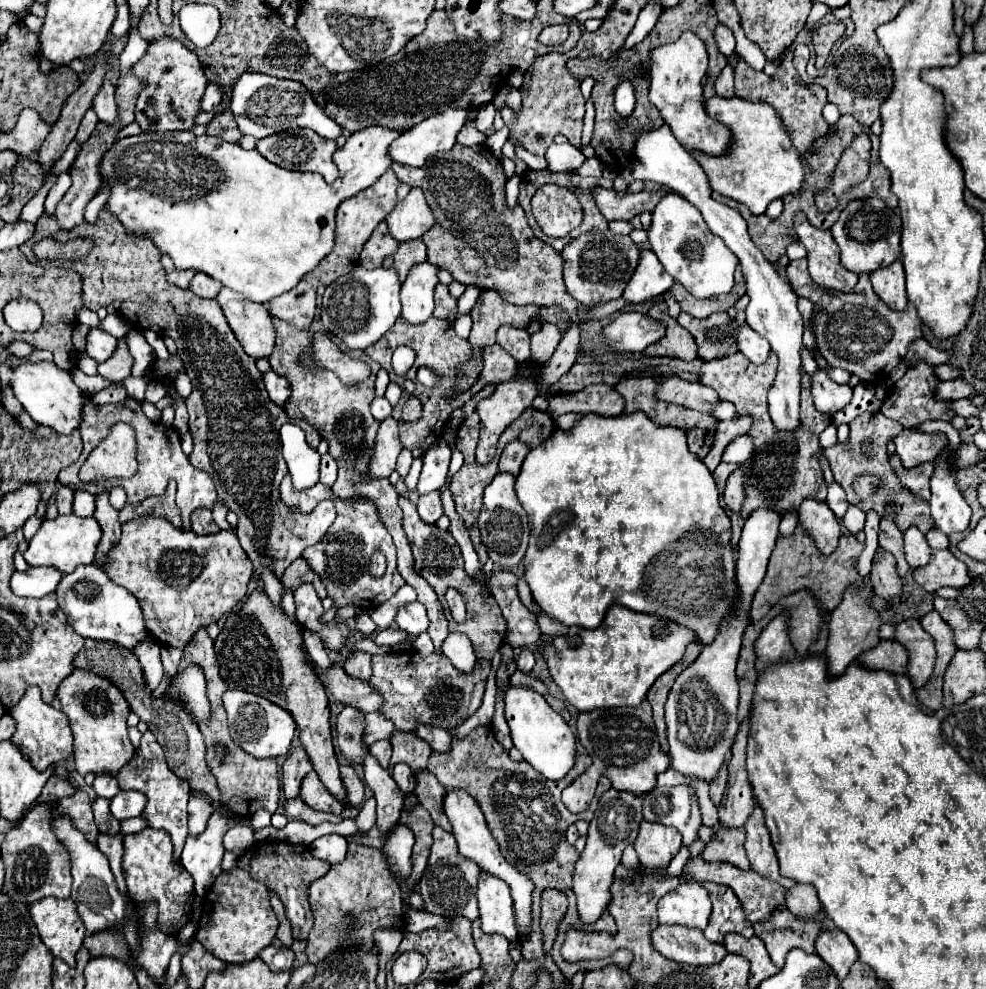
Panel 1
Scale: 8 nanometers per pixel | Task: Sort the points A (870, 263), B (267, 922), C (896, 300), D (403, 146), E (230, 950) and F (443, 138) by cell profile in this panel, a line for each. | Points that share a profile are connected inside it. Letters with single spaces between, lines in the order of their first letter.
A
B E
C
D F

